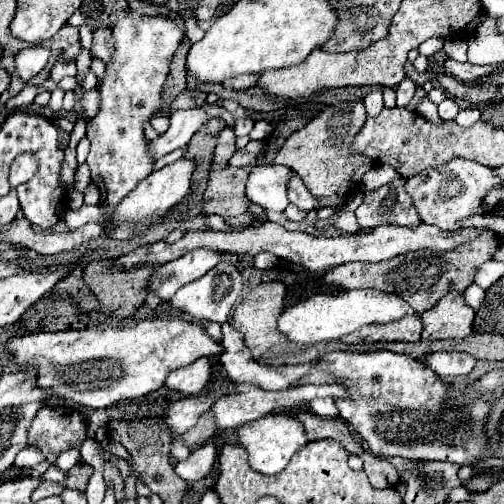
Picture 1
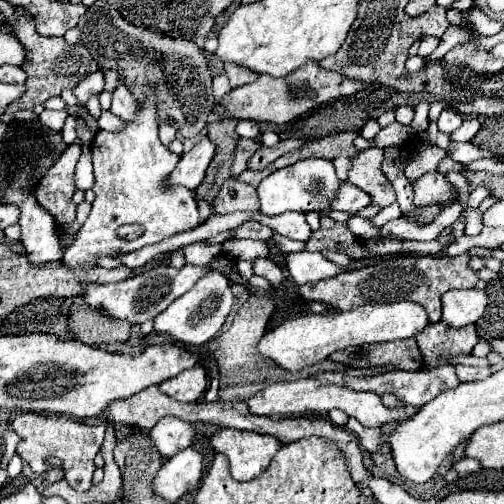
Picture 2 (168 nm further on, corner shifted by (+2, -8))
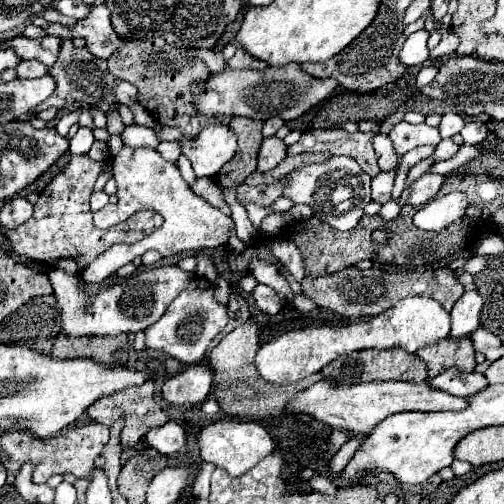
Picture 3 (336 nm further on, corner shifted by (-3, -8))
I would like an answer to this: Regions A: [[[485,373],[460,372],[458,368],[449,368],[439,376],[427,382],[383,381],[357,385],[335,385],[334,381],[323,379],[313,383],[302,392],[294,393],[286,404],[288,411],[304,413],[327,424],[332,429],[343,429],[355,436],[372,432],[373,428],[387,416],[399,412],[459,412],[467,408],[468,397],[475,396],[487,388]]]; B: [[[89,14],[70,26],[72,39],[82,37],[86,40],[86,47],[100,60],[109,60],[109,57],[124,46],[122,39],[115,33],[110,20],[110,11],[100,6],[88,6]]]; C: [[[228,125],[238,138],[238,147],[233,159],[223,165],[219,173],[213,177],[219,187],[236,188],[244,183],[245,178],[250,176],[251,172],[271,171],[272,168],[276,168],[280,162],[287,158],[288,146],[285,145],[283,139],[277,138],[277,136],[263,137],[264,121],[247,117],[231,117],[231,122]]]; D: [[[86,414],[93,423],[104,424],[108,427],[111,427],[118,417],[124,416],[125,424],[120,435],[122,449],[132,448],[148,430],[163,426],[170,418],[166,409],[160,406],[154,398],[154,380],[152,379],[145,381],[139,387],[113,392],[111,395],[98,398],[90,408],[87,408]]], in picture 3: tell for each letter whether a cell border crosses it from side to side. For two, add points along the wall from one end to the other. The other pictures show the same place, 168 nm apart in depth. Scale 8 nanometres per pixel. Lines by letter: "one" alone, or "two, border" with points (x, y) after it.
A: two, border (426, 382), (432, 387), (443, 389), (452, 395), (467, 398)
B: one
C: two, border (264, 137), (258, 149), (257, 170)
D: one

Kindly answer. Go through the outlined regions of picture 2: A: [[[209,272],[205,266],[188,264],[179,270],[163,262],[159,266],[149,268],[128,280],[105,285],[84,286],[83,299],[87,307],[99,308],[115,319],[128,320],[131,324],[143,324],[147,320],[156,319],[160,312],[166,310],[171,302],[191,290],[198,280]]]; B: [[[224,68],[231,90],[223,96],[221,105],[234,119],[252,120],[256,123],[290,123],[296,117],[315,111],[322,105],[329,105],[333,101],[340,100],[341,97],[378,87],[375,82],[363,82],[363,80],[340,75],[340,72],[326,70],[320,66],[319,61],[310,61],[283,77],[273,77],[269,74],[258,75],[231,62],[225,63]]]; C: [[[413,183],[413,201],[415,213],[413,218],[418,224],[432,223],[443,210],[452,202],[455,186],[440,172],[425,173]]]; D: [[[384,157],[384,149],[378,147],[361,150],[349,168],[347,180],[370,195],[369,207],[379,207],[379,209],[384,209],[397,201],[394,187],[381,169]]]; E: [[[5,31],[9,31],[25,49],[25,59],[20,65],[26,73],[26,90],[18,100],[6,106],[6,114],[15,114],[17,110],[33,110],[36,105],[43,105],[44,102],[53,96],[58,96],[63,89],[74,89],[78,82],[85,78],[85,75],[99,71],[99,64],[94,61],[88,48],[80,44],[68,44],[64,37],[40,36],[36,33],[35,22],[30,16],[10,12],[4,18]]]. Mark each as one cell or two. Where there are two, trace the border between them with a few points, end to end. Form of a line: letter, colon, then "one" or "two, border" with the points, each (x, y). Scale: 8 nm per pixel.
A: one
B: two, border (259, 75), (250, 83), (231, 89)
C: two, border (442, 206), (433, 204), (415, 207)
D: one
E: one

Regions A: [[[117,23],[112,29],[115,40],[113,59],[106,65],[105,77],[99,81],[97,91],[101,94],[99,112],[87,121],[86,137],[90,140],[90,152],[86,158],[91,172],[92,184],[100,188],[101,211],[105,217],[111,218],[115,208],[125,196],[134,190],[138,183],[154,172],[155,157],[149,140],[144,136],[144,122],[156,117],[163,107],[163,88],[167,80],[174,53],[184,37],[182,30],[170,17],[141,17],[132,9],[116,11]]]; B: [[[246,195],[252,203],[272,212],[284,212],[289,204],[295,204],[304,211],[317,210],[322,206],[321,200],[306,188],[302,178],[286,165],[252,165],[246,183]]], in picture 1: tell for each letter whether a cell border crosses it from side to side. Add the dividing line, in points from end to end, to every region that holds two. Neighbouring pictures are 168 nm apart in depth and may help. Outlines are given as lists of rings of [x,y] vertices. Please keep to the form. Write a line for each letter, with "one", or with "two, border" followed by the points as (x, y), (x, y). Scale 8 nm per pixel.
A: one
B: two, border (295, 175), (286, 187), (287, 200), (290, 203)

